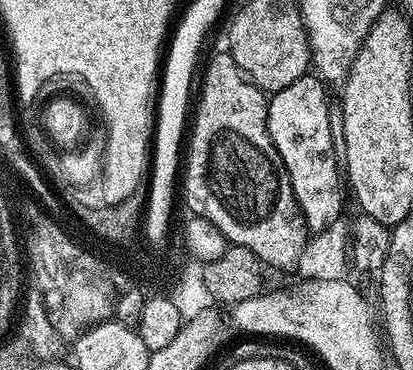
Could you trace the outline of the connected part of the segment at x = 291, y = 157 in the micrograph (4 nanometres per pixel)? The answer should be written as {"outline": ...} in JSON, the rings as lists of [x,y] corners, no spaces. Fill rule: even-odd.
{"outline":[[[306,74],[291,82],[291,86],[268,97],[271,142],[283,158],[283,166],[291,178],[297,205],[305,216],[305,227],[313,234],[324,232],[333,220],[342,215],[343,176],[335,168],[328,122],[331,99],[325,91],[327,85],[320,76]]]}

